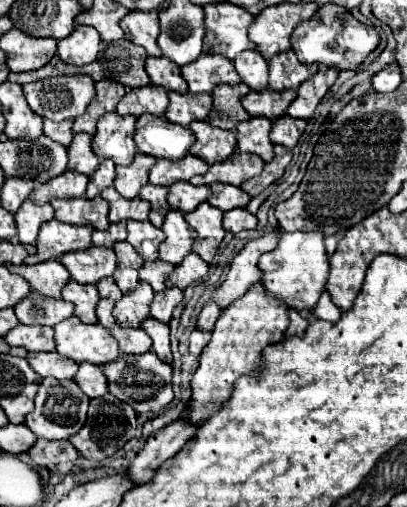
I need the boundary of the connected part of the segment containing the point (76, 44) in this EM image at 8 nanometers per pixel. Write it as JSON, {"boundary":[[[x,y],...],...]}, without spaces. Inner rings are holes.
{"boundary":[[[76,26],[74,34],[58,42],[58,56],[66,64],[84,66],[96,60],[100,34],[92,26]]]}

